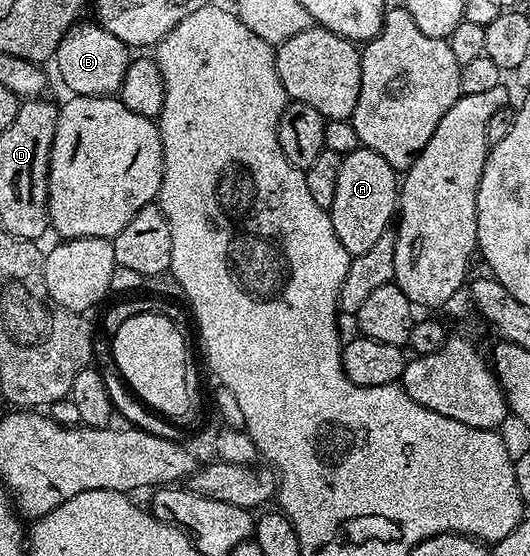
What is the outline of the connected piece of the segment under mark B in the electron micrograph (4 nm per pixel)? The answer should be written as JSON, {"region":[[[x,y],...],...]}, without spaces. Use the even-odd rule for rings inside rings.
{"region":[[[95,22],[84,23],[73,24],[62,38],[62,42],[58,42],[54,57],[56,72],[60,75],[61,82],[69,88],[69,93],[78,96],[115,97],[126,78],[130,49],[102,25]]]}

